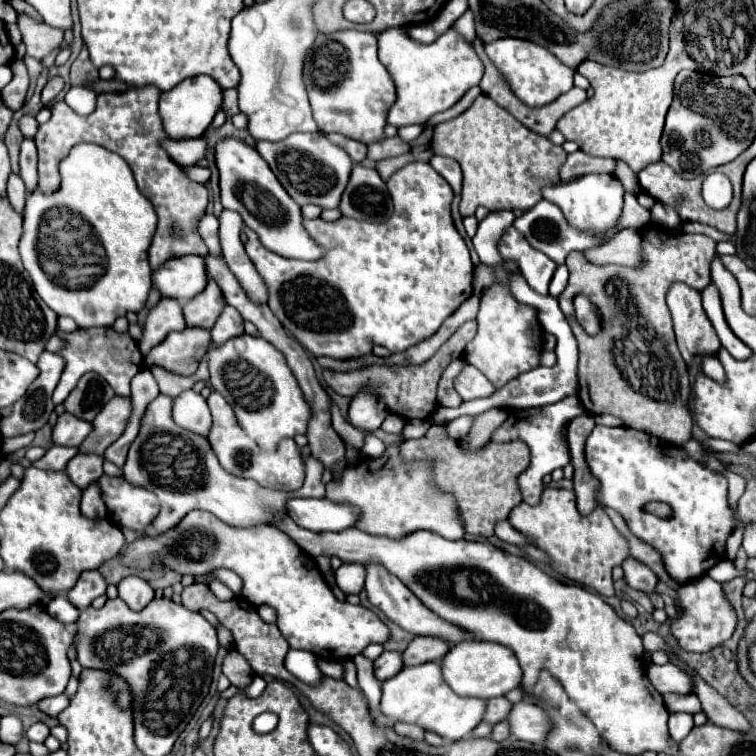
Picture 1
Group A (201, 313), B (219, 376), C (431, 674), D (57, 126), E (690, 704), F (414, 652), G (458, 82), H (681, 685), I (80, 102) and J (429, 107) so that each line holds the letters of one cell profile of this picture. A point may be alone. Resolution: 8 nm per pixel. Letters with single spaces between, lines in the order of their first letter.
A
B
C
D
E
F
G J
H
I

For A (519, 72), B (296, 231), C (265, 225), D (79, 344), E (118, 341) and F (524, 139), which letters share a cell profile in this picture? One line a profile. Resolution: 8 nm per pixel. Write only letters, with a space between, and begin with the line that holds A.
A
B C
D E
F

